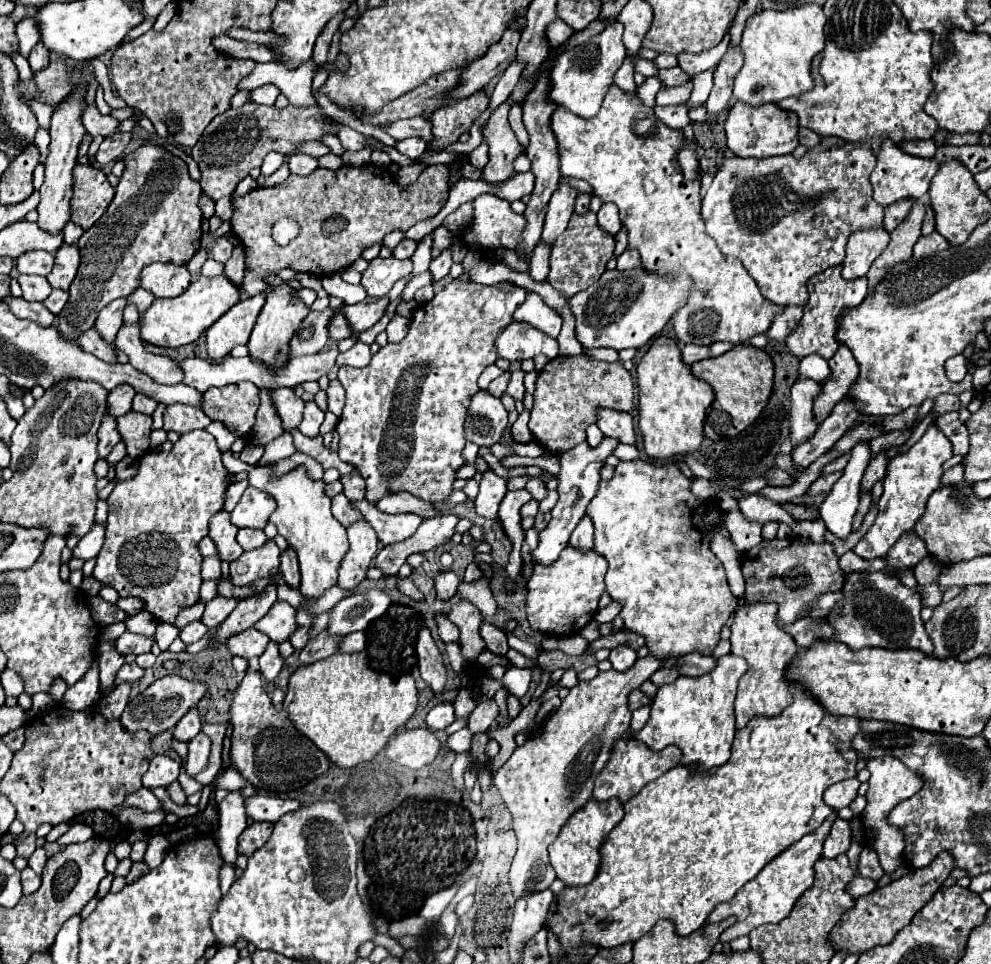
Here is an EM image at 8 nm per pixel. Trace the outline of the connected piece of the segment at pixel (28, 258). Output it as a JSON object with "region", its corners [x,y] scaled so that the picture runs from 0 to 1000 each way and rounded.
{"region":[[[35,259],[27,261],[17,268],[17,280],[21,284],[37,284],[37,286],[47,286],[55,276],[55,268],[47,263],[45,259]]]}

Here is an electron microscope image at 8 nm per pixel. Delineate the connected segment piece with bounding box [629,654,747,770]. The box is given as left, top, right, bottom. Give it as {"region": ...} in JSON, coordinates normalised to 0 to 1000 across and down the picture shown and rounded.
{"region":[[[732,678],[732,680],[724,683],[724,691],[715,699],[709,699],[709,701],[703,701],[703,703],[685,701],[681,707],[667,712],[663,722],[661,722],[661,728],[657,730],[655,749],[645,759],[635,757],[635,763],[651,770],[657,778],[669,778],[671,774],[681,772],[689,780],[689,793],[705,793],[707,799],[732,793],[738,784],[738,772],[740,772],[740,766],[742,766],[742,759],[744,759],[742,741],[740,741],[744,705],[752,699],[752,695],[754,695],[754,687],[750,683],[740,680],[740,678]]]}

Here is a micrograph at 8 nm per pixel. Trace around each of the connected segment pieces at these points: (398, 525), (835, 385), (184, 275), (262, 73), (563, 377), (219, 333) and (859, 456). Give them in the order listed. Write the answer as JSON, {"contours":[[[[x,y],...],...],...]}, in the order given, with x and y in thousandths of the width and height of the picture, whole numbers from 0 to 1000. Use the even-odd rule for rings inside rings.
{"contours":[[[[362,519],[356,523],[366,537],[378,548],[382,560],[386,564],[399,564],[419,554],[423,544],[427,541],[419,533],[386,533],[380,525],[374,525],[374,521]]],[[[847,357],[847,363],[837,373],[837,380],[841,388],[835,396],[830,396],[830,409],[822,415],[822,432],[826,438],[857,407],[857,402],[863,398],[863,392],[867,392],[867,378],[863,376],[859,363],[855,363],[851,357]]],[[[156,272],[144,278],[140,295],[158,309],[177,309],[189,301],[189,297],[193,295],[193,284],[189,282],[187,276]]],[[[316,60],[304,64],[298,71],[294,71],[288,64],[259,66],[257,73],[253,75],[253,79],[241,87],[241,91],[257,93],[263,87],[277,87],[290,101],[293,108],[303,111],[315,110],[320,108],[314,90],[320,71],[322,68],[316,64]]],[[[562,369],[544,386],[534,446],[558,471],[590,459],[590,446],[602,436],[602,423],[639,425],[639,392],[627,376],[604,376],[594,369]],[[627,382],[627,384],[625,384]]],[[[267,305],[245,309],[225,330],[221,330],[221,334],[207,342],[207,359],[211,371],[223,373],[239,357],[249,357],[255,336],[265,320],[265,313]]],[[[869,456],[857,469],[857,481],[851,488],[851,494],[843,500],[837,515],[826,525],[826,533],[837,552],[847,558],[855,558],[859,552],[861,535],[867,525],[869,496],[879,477],[879,461],[877,456]]]]}

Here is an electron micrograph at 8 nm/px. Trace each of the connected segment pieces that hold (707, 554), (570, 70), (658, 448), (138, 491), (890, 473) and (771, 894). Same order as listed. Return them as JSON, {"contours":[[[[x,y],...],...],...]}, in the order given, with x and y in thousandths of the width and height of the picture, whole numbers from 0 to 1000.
{"contours":[[[[649,477],[625,479],[619,496],[604,502],[602,515],[592,525],[592,535],[600,544],[598,568],[615,583],[615,591],[610,595],[613,616],[621,624],[629,627],[625,639],[631,645],[631,654],[649,660],[655,678],[661,678],[661,683],[679,685],[695,676],[717,680],[728,664],[726,656],[730,647],[746,629],[746,622],[736,612],[728,581],[717,573],[717,560],[721,552],[726,550],[736,554],[732,546],[732,533],[726,529],[724,541],[713,544],[709,533],[717,531],[715,527],[721,527],[721,521],[703,517],[697,510],[697,498],[689,494],[679,479],[659,483]]],[[[621,21],[606,35],[598,37],[594,44],[564,56],[556,73],[556,85],[558,85],[556,102],[586,122],[598,122],[606,112],[615,87],[619,85],[619,77],[625,73],[625,68],[633,58],[627,37],[629,37],[629,25]]],[[[665,349],[659,353],[657,361],[643,378],[643,398],[645,398],[645,446],[649,452],[649,463],[659,477],[677,477],[681,473],[691,473],[701,469],[709,459],[709,438],[711,425],[719,417],[719,405],[713,396],[697,390],[695,380],[687,373],[685,359]]],[[[207,446],[185,450],[173,469],[150,467],[140,475],[140,488],[130,498],[114,498],[116,506],[108,519],[110,537],[106,564],[98,577],[94,598],[108,608],[114,608],[122,620],[138,618],[150,627],[150,635],[162,645],[177,645],[177,639],[201,622],[203,608],[203,581],[199,571],[201,560],[211,552],[211,537],[227,523],[231,490],[223,479],[223,469],[217,454]]],[[[937,440],[935,448],[925,456],[915,469],[903,471],[895,483],[895,494],[891,498],[891,512],[887,519],[887,533],[883,537],[883,544],[877,548],[877,552],[867,560],[867,564],[861,568],[861,573],[873,581],[891,579],[897,568],[905,562],[905,558],[921,550],[921,544],[929,537],[933,529],[933,521],[939,515],[941,508],[950,504],[950,481],[962,473],[960,456],[954,454],[954,450],[941,440]]],[[[841,842],[822,863],[812,865],[808,871],[800,873],[798,880],[790,882],[790,886],[782,888],[770,902],[768,907],[764,907],[758,915],[754,915],[738,936],[732,936],[730,940],[724,940],[717,946],[717,952],[713,952],[713,956],[728,956],[736,950],[744,950],[744,956],[740,961],[736,961],[730,969],[728,969],[728,977],[738,977],[744,971],[756,969],[760,963],[768,961],[768,959],[782,959],[788,952],[792,952],[800,938],[804,936],[804,932],[820,917],[820,902],[822,902],[822,894],[828,892],[828,882],[830,882],[830,869],[835,869],[835,861],[839,861],[839,853],[843,853],[845,842]]]]}

